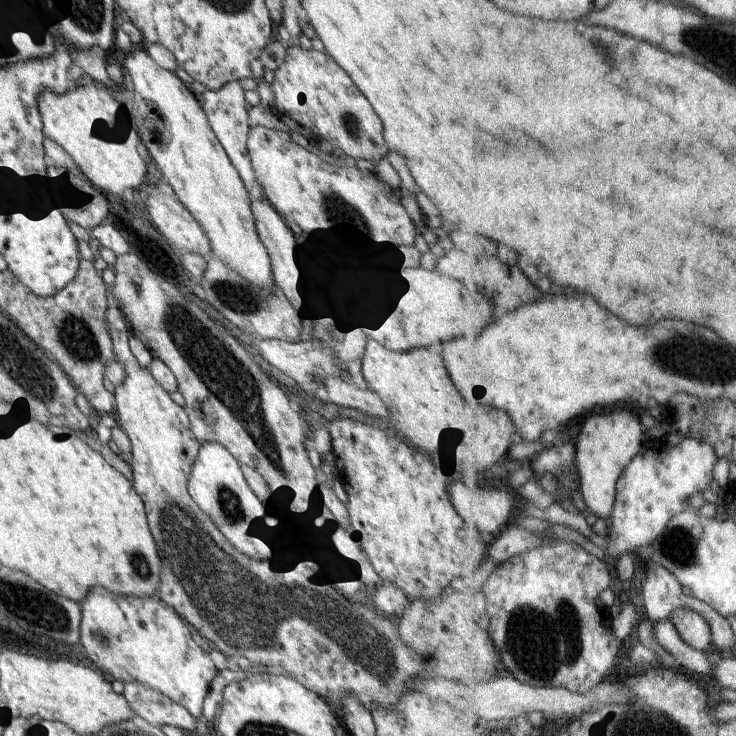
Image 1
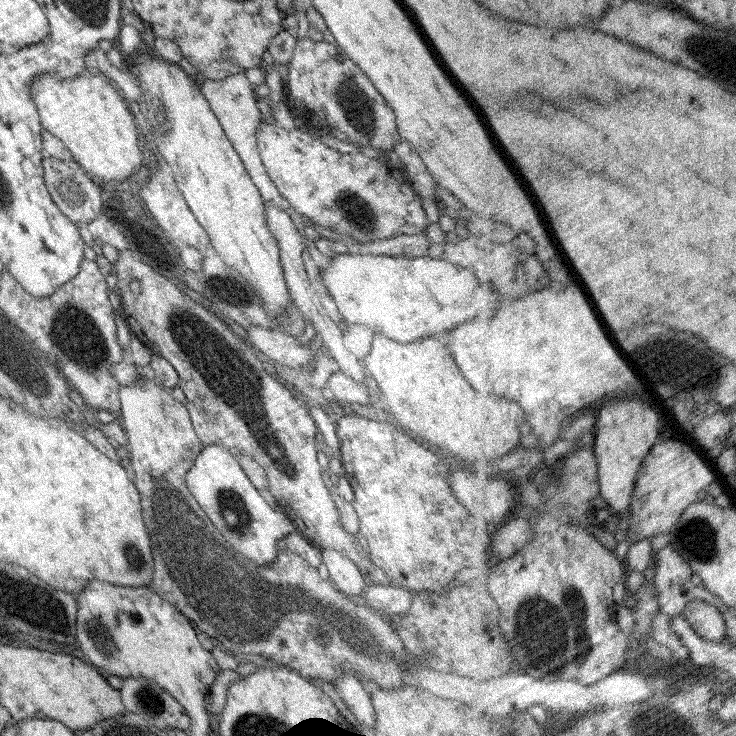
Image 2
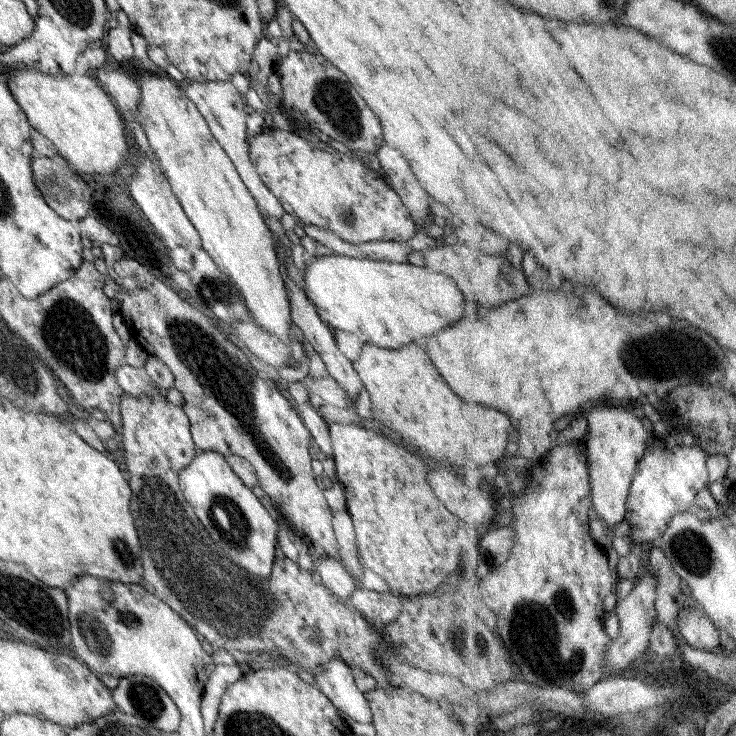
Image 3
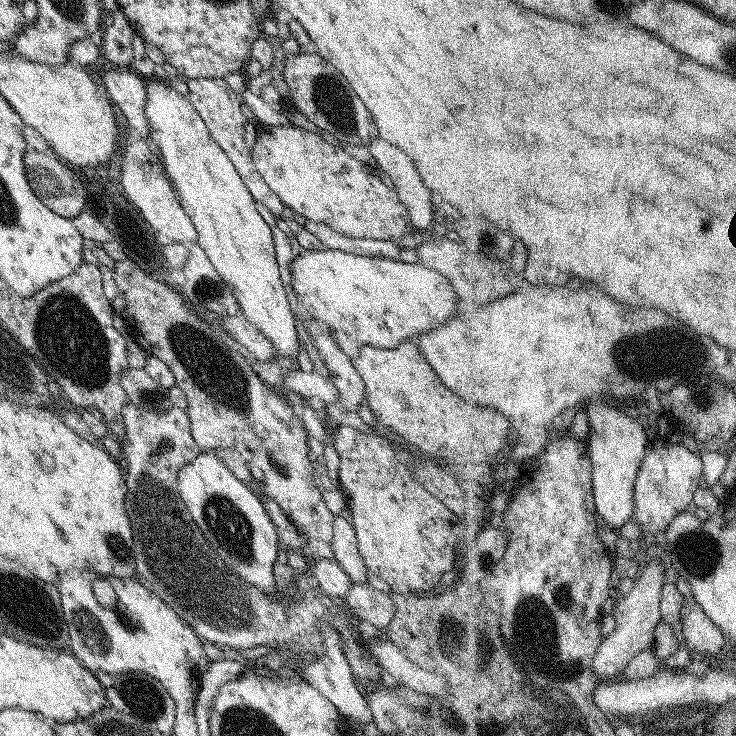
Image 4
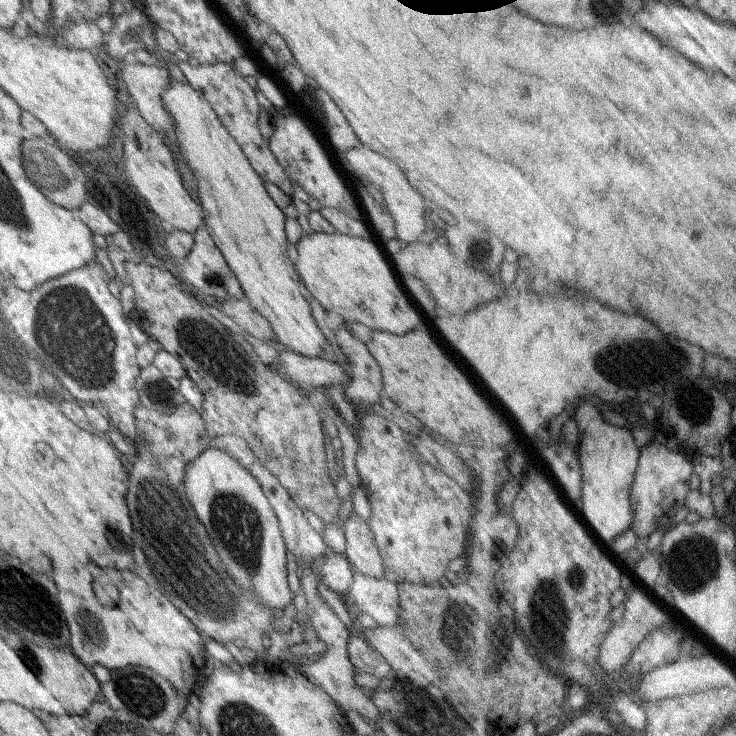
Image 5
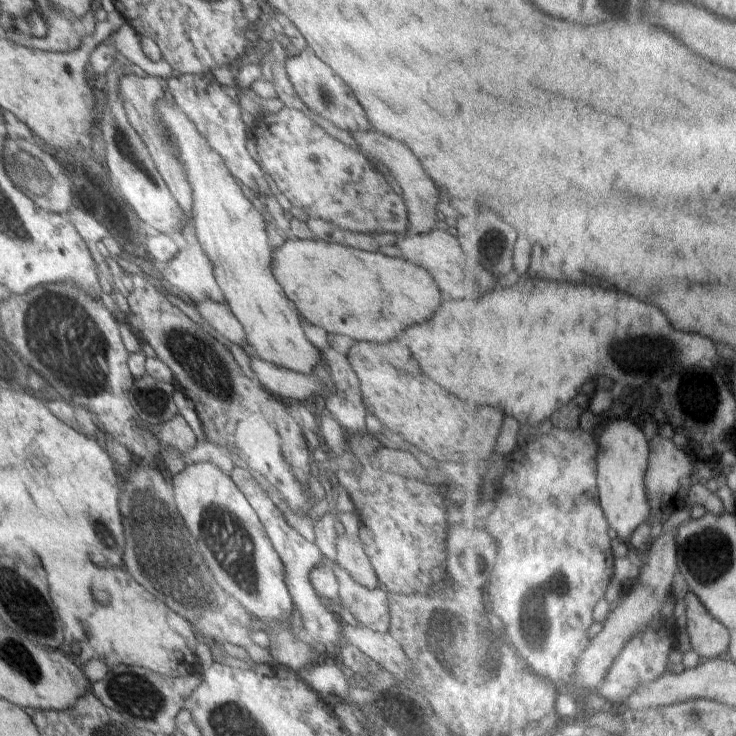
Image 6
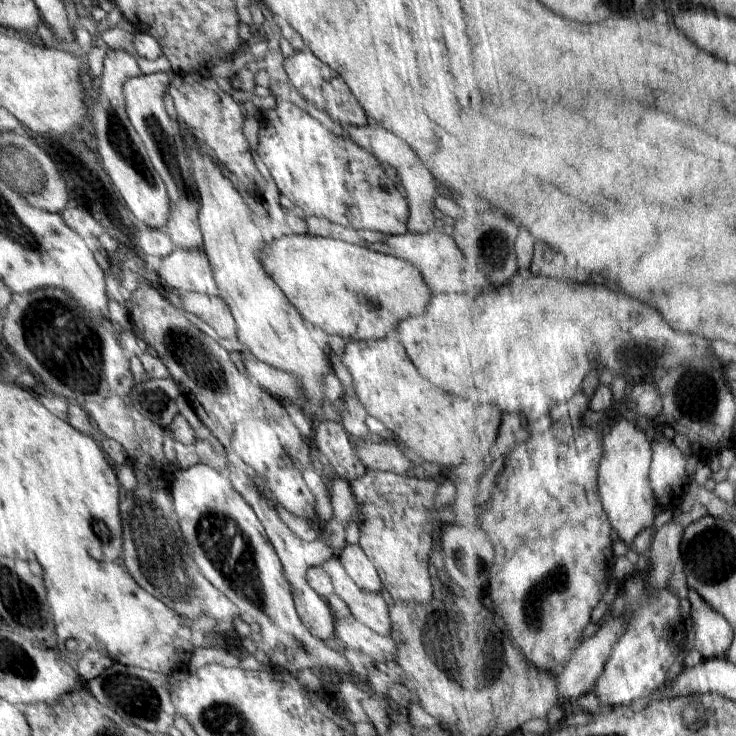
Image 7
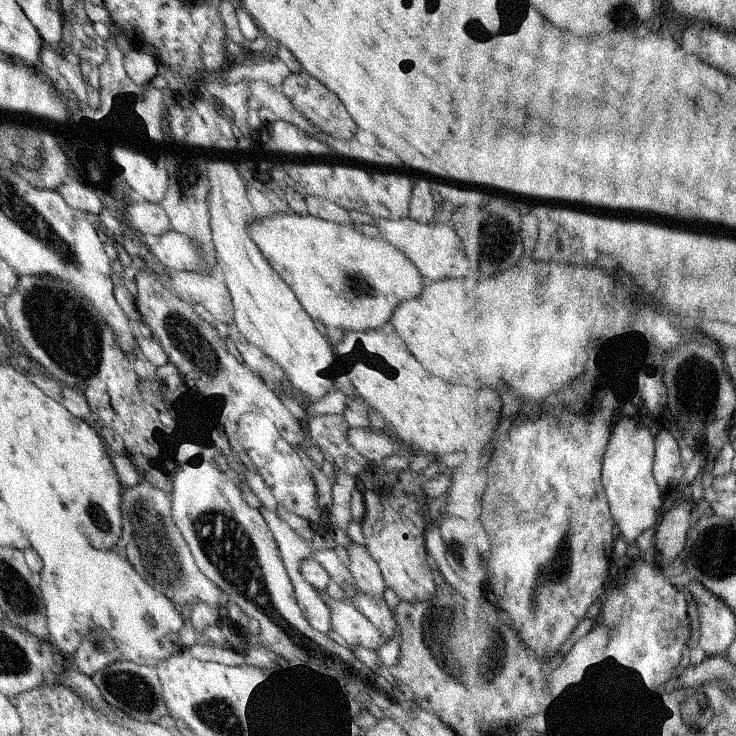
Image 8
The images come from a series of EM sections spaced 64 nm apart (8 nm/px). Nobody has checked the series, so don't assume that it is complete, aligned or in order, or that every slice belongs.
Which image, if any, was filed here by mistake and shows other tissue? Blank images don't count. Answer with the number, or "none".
none

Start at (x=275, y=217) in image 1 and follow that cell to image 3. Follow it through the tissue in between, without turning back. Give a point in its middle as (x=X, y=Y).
(x=316, y=331)

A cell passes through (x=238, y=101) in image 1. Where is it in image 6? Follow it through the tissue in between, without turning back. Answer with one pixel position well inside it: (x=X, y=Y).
(x=218, y=118)

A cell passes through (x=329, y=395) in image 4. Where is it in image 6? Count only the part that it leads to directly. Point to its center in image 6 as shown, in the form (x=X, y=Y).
(x=281, y=382)

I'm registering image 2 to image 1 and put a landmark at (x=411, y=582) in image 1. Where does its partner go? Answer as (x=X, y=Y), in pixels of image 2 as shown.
(x=418, y=577)

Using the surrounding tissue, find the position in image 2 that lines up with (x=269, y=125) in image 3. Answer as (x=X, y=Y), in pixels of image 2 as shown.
(x=279, y=118)

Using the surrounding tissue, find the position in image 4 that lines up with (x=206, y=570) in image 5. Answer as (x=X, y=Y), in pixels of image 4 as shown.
(x=201, y=574)

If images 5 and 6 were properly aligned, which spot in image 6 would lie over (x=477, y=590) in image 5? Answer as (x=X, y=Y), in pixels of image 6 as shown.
(x=464, y=600)

